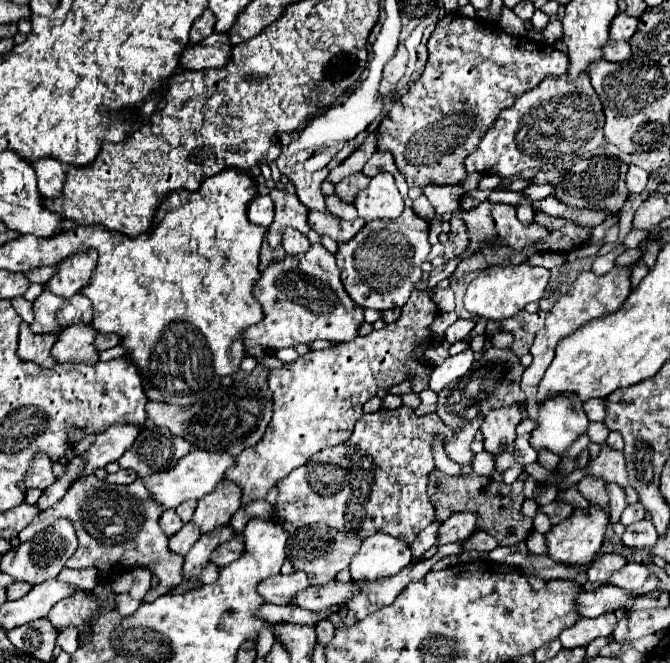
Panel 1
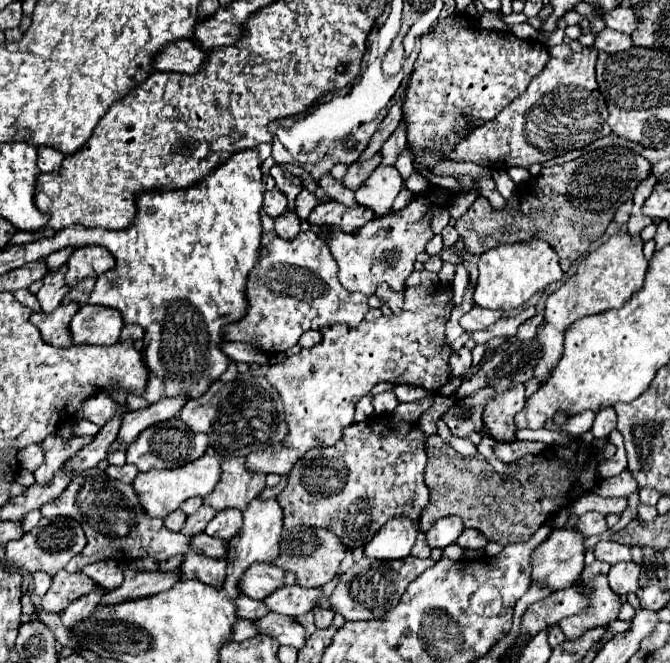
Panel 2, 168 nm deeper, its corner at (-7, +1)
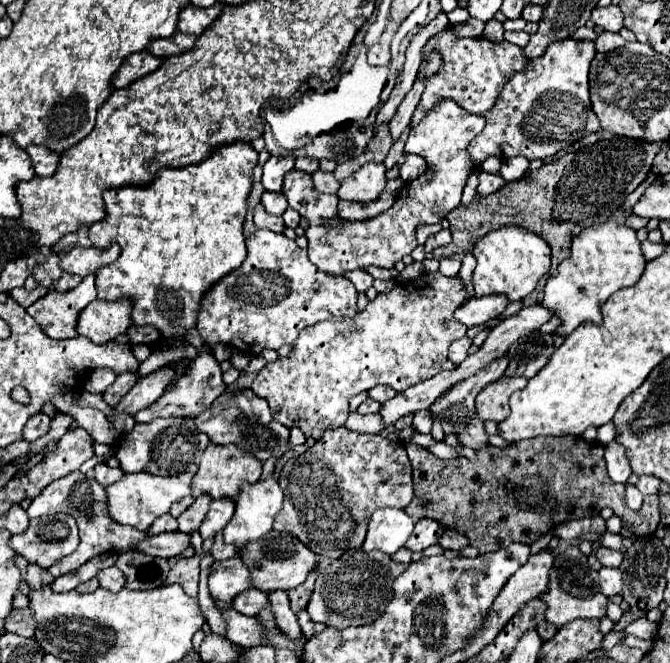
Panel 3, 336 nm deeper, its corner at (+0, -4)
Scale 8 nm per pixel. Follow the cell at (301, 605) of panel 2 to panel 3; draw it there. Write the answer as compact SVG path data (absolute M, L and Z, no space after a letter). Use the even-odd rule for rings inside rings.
M251 588L247 592L241 592L235 600L233 600L233 608L245 616L259 616L259 612L263 608L269 608L269 594L261 592L257 588Z

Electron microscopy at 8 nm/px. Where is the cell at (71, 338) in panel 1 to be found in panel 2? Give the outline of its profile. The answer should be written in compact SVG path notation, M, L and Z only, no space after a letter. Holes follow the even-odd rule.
M84 305L70 323L74 343L112 345L118 341L122 327L120 311L100 305Z

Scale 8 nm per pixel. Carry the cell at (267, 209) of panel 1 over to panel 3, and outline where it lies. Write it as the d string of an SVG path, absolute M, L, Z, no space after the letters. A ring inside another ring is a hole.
M263 192L261 204L265 206L265 210L273 216L283 216L283 212L287 210L287 200L283 194L279 192Z

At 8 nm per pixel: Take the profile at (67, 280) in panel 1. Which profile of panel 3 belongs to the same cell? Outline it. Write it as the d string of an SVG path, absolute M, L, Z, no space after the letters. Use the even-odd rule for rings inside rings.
M113 244L107 250L99 250L99 248L81 248L75 246L73 250L69 250L67 254L61 256L59 266L63 272L67 274L77 274L77 276L89 276L95 274L99 268L115 262L119 256L119 248L117 244Z

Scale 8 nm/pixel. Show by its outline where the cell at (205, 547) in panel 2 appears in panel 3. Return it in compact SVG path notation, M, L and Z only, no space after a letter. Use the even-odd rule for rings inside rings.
M165 532L165 534L159 534L159 536L151 536L149 540L141 542L137 548L145 554L151 554L151 556L173 558L173 556L179 556L189 546L191 546L191 536L189 534Z

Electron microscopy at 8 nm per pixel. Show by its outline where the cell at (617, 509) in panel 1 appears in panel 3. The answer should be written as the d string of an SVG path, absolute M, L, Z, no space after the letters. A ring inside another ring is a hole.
M609 442L605 444L605 458L607 458L607 470L609 470L609 478L613 482L621 482L625 484L631 476L631 466L629 460L625 456L625 448L619 442Z

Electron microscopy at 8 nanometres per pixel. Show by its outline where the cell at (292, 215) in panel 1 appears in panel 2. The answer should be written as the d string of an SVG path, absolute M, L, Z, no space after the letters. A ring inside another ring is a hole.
M274 165L270 169L270 175L276 181L276 187L288 197L288 211L294 211L294 201L298 197L298 193L302 191L302 183L298 177L294 177L288 169L284 169L282 165Z

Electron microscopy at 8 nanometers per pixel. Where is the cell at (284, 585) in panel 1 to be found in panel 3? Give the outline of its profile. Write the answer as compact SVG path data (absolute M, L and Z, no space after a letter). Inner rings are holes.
M233 556L223 562L213 562L209 574L209 592L225 602L231 602L233 596L253 588L249 568L239 556Z

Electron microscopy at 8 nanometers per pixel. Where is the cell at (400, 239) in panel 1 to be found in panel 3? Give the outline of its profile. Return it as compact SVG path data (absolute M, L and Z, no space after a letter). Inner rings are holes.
M443 100L437 104L425 120L411 130L409 140L405 144L407 152L415 152L427 160L427 172L421 174L419 178L407 182L395 204L381 212L375 218L361 220L361 222L349 222L343 228L333 228L325 224L327 219L337 216L337 196L327 196L321 194L313 188L311 174L307 172L297 172L291 170L285 176L283 184L283 194L291 208L297 210L301 217L309 223L309 228L305 230L305 236L309 240L309 260L329 276L343 276L345 272L351 270L367 270L369 266L377 268L395 268L395 264L411 254L417 248L417 238L415 238L415 228L419 224L437 224L441 222L453 208L459 206L463 188L467 184L467 178L473 170L471 158L467 154L469 140L473 136L481 134L485 128L485 118L477 114L465 112L459 104L453 104L453 100Z

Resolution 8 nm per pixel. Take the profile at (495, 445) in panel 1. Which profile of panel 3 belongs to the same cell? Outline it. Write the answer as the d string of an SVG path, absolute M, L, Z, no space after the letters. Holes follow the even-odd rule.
M499 378L477 394L477 414L483 422L501 422L509 416L509 396L527 386L525 378Z

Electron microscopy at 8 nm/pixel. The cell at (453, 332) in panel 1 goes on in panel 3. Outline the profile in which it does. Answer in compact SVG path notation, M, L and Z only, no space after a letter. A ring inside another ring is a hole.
M485 296L485 298L471 298L467 300L461 308L455 310L455 318L465 324L467 328L473 326L481 326L487 320L497 318L499 314L503 314L503 310L507 308L509 300L505 300L505 296Z

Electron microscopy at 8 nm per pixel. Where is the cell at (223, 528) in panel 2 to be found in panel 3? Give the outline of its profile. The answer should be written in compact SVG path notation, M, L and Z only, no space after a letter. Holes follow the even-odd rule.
M213 500L211 508L199 528L199 534L203 540L213 538L217 532L221 532L225 528L225 524L229 522L229 518L235 512L235 504L233 500Z

